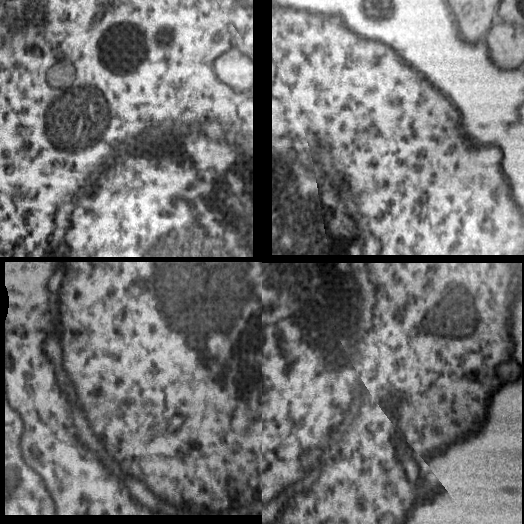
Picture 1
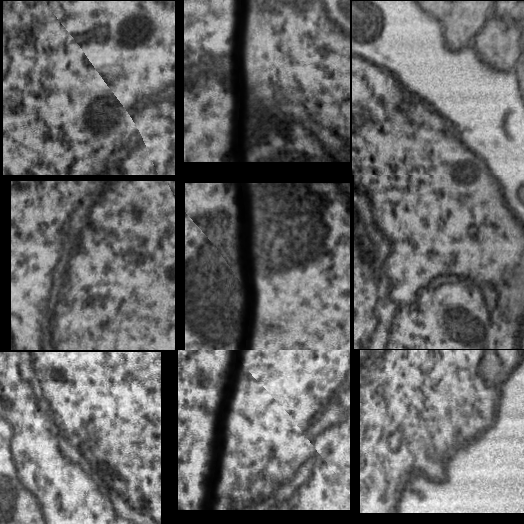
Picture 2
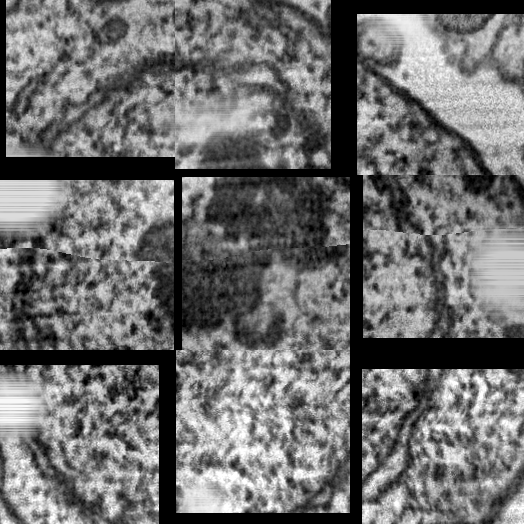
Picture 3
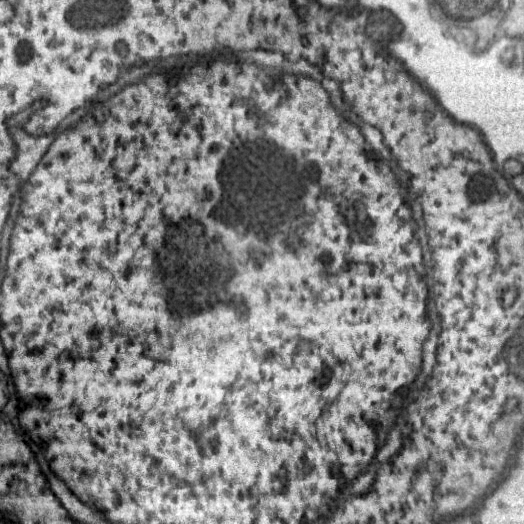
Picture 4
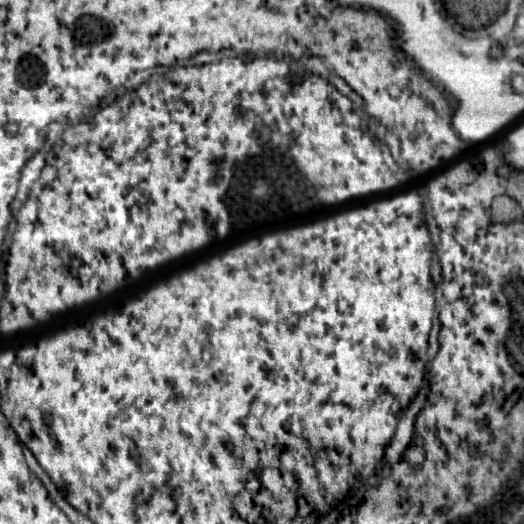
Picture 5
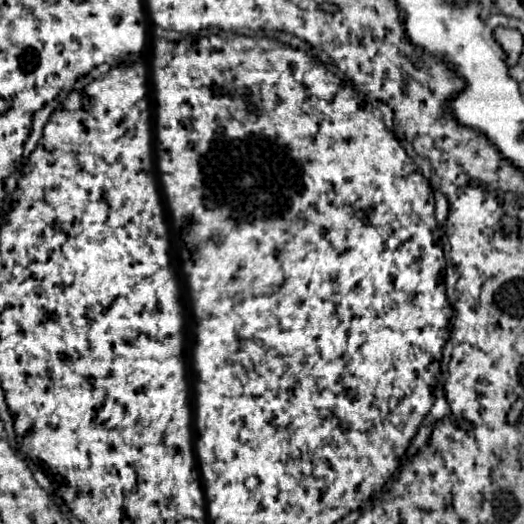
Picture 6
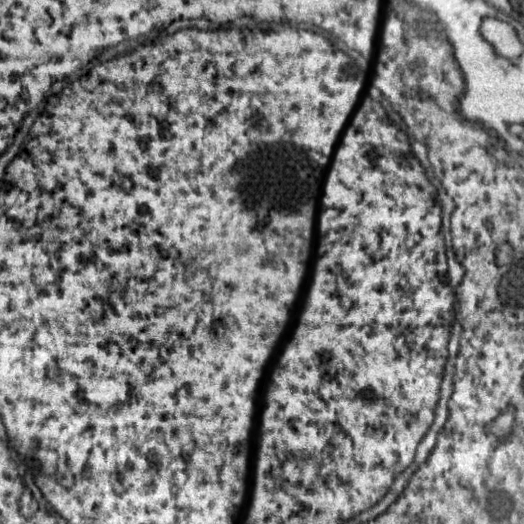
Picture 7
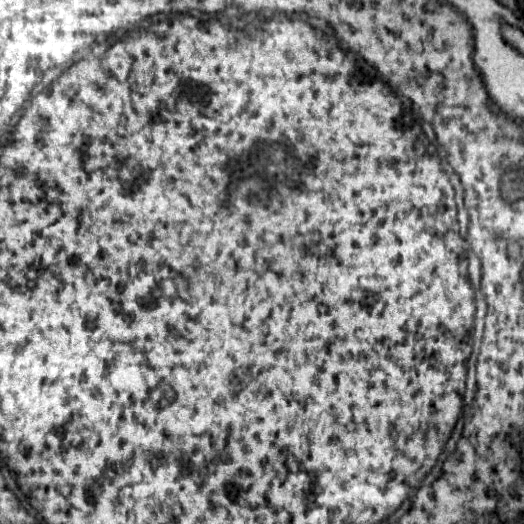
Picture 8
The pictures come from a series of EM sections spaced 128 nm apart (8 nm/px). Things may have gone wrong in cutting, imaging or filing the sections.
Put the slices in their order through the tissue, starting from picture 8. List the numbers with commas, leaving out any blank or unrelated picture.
8, 7, 6, 5, 4, 3, 2, 1

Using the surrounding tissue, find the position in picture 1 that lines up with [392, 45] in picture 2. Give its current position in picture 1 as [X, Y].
[412, 32]

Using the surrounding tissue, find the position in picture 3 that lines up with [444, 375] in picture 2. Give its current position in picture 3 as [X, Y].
[478, 415]

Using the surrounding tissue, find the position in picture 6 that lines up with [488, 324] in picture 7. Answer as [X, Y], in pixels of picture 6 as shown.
[493, 327]

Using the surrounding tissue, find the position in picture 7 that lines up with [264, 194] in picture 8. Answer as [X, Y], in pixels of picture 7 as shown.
[280, 199]

